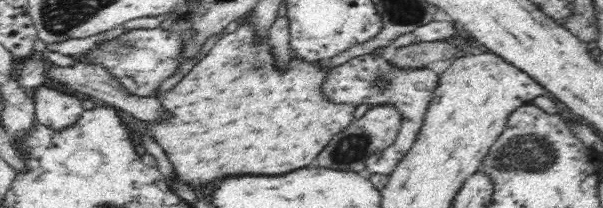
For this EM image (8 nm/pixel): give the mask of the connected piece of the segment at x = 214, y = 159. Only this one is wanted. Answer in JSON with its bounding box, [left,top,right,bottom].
[145,18,357,192]

